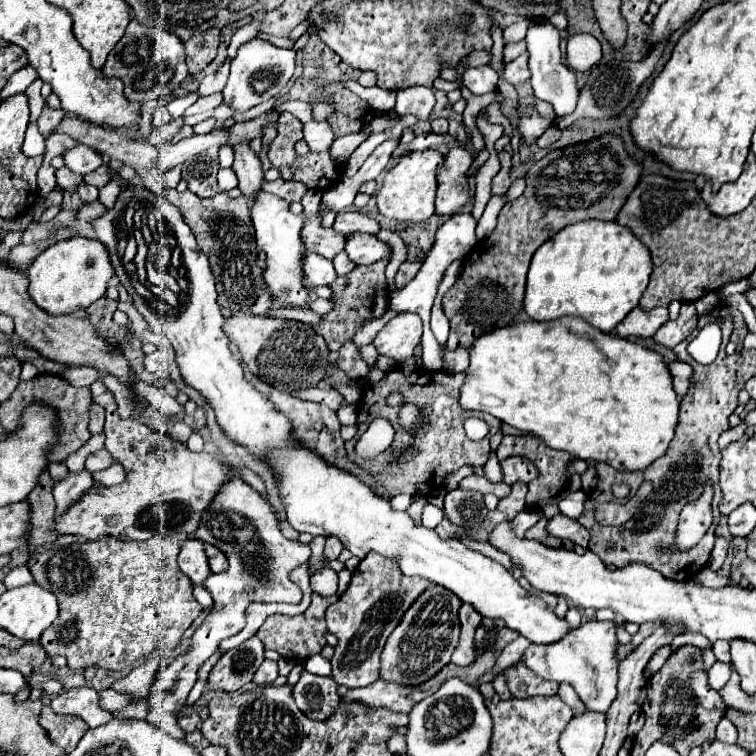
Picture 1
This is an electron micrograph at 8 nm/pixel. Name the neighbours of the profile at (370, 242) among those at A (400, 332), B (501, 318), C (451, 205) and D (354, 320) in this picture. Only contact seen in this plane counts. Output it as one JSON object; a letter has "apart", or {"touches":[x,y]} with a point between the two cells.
{"A":"apart","B":"apart","C":"apart","D":{"touches":[373,262]}}

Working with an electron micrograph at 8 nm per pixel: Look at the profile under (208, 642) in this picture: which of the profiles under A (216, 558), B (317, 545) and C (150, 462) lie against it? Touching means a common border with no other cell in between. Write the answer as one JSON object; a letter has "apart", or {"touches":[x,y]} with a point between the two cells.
{"A":{"touches":[223,553]},"B":{"touches":[310,552]},"C":{"touches":[213,502]}}

